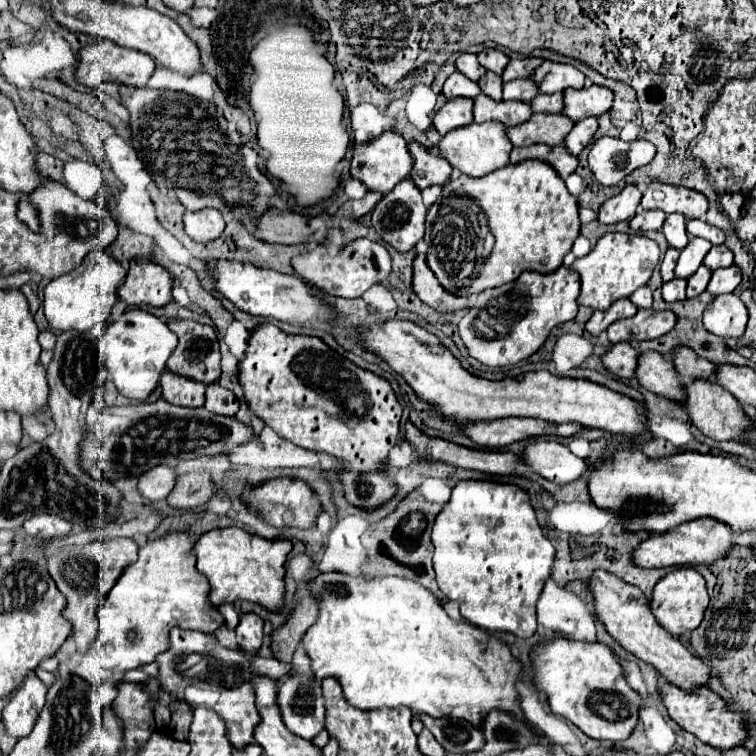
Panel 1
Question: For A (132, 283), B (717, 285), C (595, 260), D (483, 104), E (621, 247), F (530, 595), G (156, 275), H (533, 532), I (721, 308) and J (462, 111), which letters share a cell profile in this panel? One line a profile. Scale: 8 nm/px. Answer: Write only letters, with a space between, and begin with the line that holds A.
A G
B
C E
D
F H
I
J

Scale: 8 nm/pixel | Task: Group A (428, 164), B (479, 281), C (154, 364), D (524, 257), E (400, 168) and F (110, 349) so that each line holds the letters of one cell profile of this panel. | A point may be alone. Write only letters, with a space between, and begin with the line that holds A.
A
B D
C F
E

